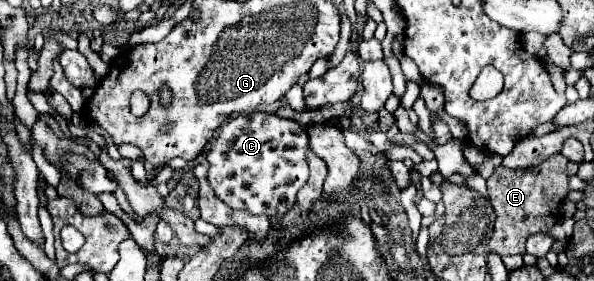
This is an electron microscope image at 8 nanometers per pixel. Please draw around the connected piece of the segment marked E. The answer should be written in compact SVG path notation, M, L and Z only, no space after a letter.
M554 154L538 166L516 170L506 170L498 166L494 170L494 174L488 178L488 194L492 198L492 206L496 212L496 224L486 252L496 252L500 256L524 254L524 242L528 236L548 232L558 222L560 204L568 194L566 164L566 156Z

